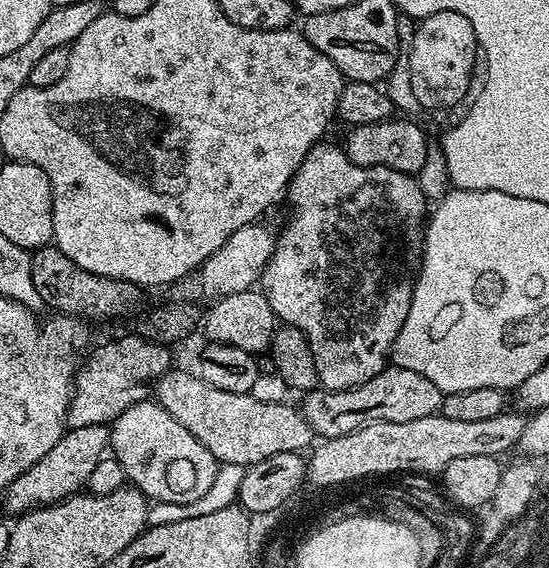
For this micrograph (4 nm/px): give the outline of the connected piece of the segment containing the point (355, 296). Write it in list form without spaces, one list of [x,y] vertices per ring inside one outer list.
[[[320,141],[313,149],[309,149],[309,153],[295,170],[295,176],[287,184],[285,199],[291,202],[291,216],[288,217],[283,232],[281,230],[278,232],[275,248],[263,270],[261,290],[269,301],[269,309],[273,309],[276,320],[280,324],[301,329],[301,333],[305,333],[309,341],[309,349],[313,349],[319,374],[319,387],[324,391],[344,391],[359,387],[365,381],[369,381],[369,377],[377,377],[377,373],[381,373],[384,367],[388,366],[391,346],[397,341],[397,333],[401,333],[401,325],[405,325],[405,317],[409,317],[413,286],[412,271],[423,258],[424,216],[428,214],[429,202],[425,193],[421,191],[421,185],[416,176],[406,175],[388,167],[357,165],[353,160],[348,159],[346,150],[342,146],[334,147],[327,142]]]

